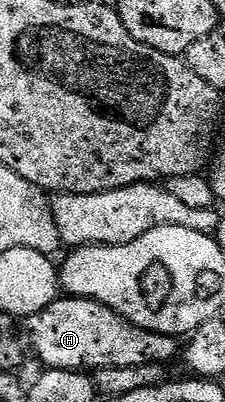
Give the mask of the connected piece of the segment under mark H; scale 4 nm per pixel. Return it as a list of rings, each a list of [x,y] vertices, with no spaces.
[[[56,297],[43,310],[25,320],[27,338],[48,370],[134,370],[164,364],[175,353],[175,357],[180,353],[180,343],[170,334],[154,334],[130,326],[119,314],[114,314],[100,302],[92,302],[90,298],[62,297]]]

